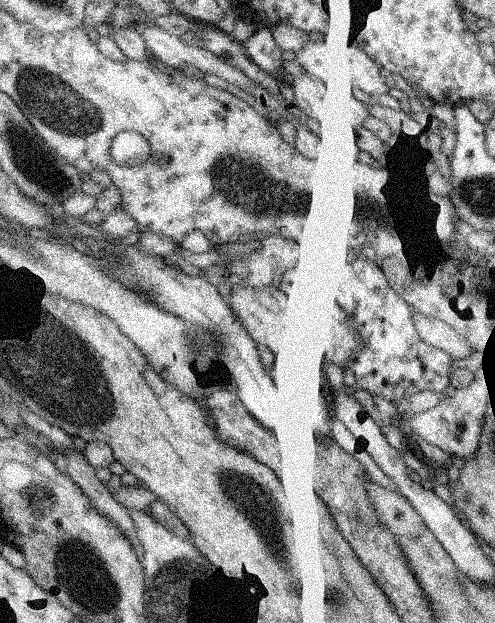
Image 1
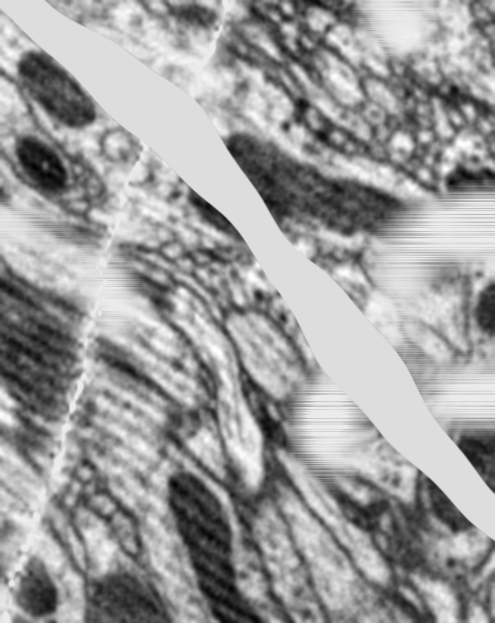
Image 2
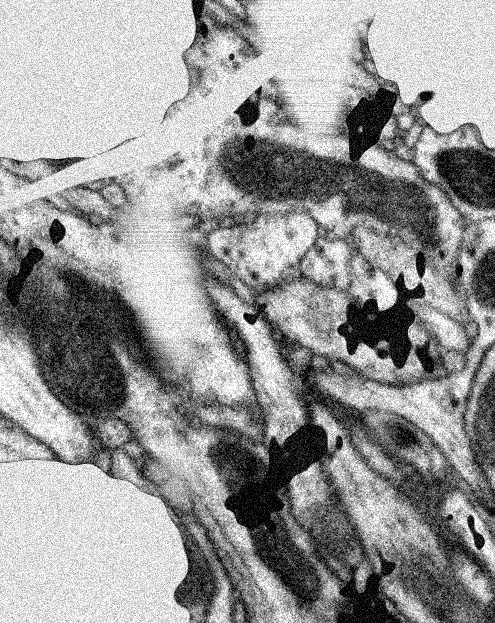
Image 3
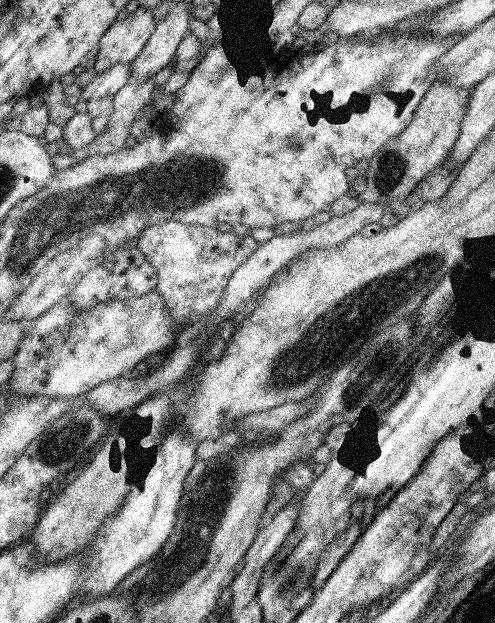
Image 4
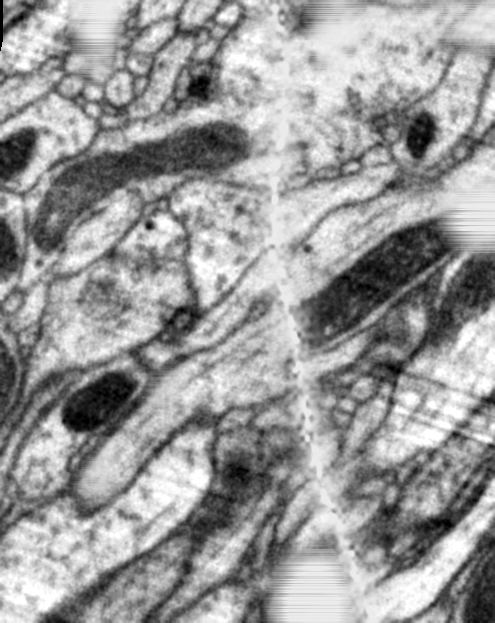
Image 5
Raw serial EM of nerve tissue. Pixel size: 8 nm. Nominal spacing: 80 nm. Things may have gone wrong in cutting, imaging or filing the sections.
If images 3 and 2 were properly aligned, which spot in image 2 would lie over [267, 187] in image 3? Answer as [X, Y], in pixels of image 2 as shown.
[272, 201]

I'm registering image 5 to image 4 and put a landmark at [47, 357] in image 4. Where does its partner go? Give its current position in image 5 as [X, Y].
[83, 319]

